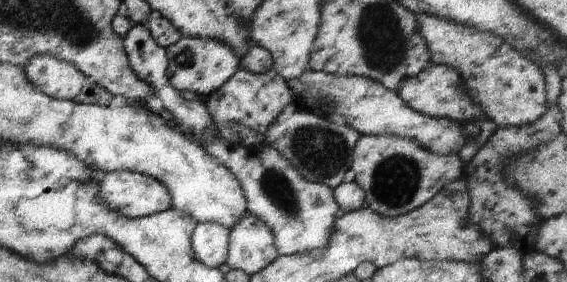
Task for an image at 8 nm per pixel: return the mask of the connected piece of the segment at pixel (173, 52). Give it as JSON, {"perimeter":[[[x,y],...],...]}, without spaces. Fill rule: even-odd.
{"perimeter":[[[180,37],[175,43],[165,48],[168,84],[178,92],[189,90],[200,99],[207,97],[213,90],[220,88],[236,69],[240,68],[239,59],[233,50],[223,42],[214,39]]]}

